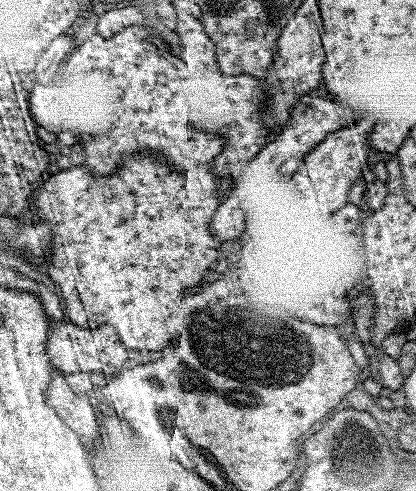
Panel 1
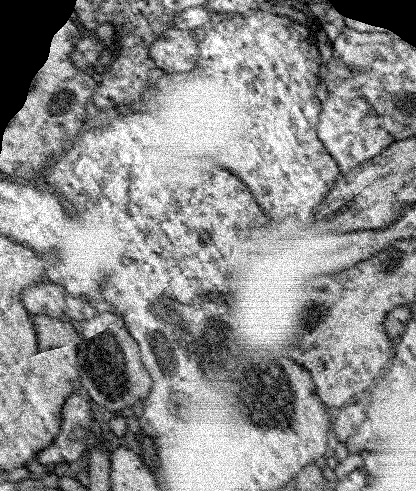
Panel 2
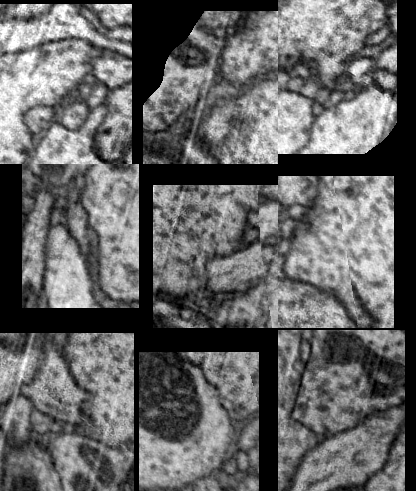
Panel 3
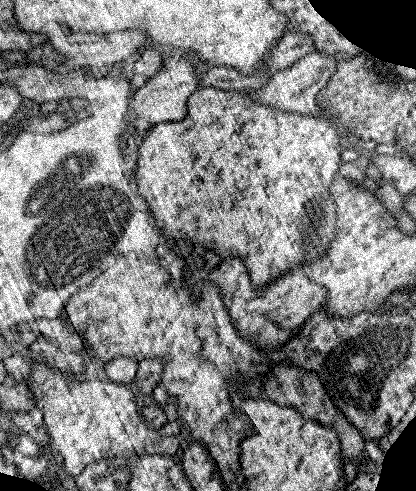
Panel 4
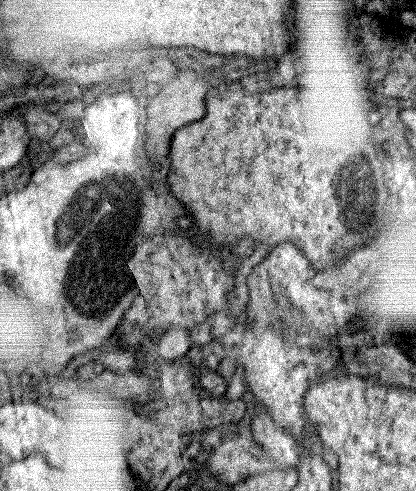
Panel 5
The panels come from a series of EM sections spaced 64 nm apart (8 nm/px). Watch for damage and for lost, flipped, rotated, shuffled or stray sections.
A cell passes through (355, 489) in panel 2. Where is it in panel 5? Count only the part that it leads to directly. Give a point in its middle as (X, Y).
(66, 387)

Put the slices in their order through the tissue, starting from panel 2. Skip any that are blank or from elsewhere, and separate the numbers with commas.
2, 3, 1, 4, 5

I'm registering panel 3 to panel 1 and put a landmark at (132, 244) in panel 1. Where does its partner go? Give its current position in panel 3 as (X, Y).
(182, 192)

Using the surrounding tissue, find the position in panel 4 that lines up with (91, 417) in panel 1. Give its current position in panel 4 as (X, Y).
(109, 57)

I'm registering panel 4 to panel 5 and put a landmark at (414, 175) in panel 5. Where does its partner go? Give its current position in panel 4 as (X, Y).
(375, 221)

